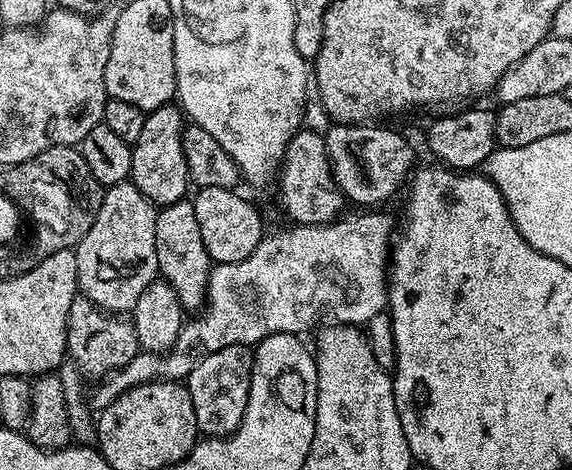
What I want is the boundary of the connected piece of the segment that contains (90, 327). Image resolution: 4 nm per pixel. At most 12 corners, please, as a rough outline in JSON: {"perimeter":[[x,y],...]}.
{"perimeter":[[76,297],[67,355],[111,375],[141,348],[134,322]]}

